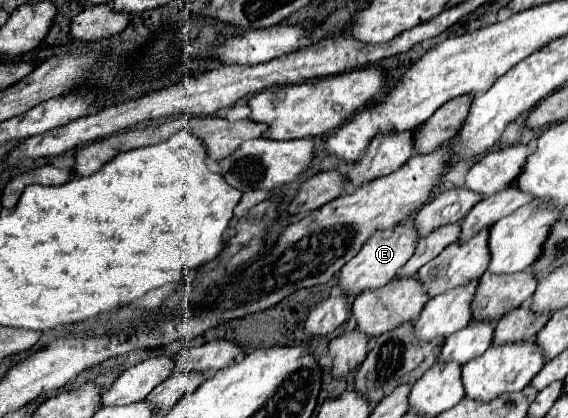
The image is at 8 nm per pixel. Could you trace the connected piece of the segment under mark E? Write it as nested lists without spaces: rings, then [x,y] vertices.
[[[401,222],[401,224],[397,224],[385,232],[375,232],[363,244],[361,252],[343,266],[341,278],[339,278],[339,290],[343,294],[357,296],[363,290],[375,290],[375,288],[385,286],[389,280],[393,280],[393,276],[397,276],[397,272],[413,256],[415,248],[417,248],[417,240],[419,240],[419,234],[411,222]]]

